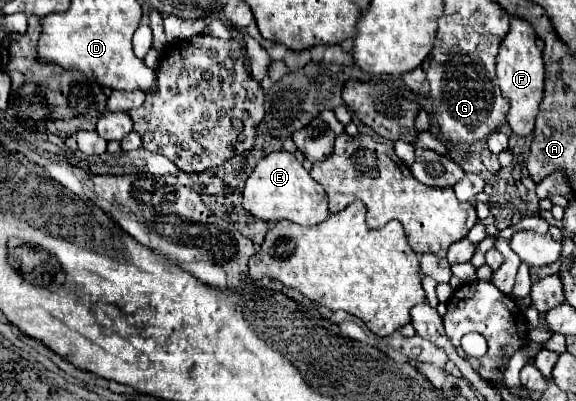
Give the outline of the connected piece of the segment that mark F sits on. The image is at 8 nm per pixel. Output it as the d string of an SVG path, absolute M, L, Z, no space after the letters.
M518 16L510 18L510 30L500 44L500 52L496 56L496 72L498 72L498 86L510 100L508 124L514 134L526 136L534 128L534 120L538 114L538 104L544 94L544 64L542 52L536 46L536 32L528 20Z

